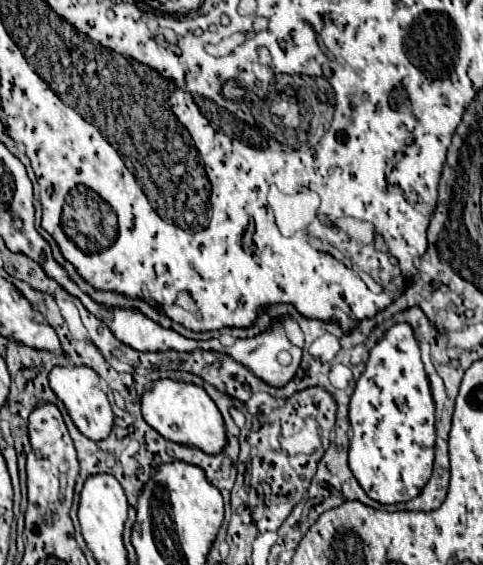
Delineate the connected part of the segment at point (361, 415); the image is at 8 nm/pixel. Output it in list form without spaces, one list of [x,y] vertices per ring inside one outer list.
[[[395,324],[387,330],[381,342],[369,352],[365,372],[357,380],[355,392],[349,404],[349,422],[353,428],[353,438],[349,446],[349,466],[355,474],[359,486],[365,494],[379,504],[397,504],[407,502],[423,490],[433,470],[435,454],[435,402],[431,396],[429,380],[423,370],[419,344],[409,324]]]

